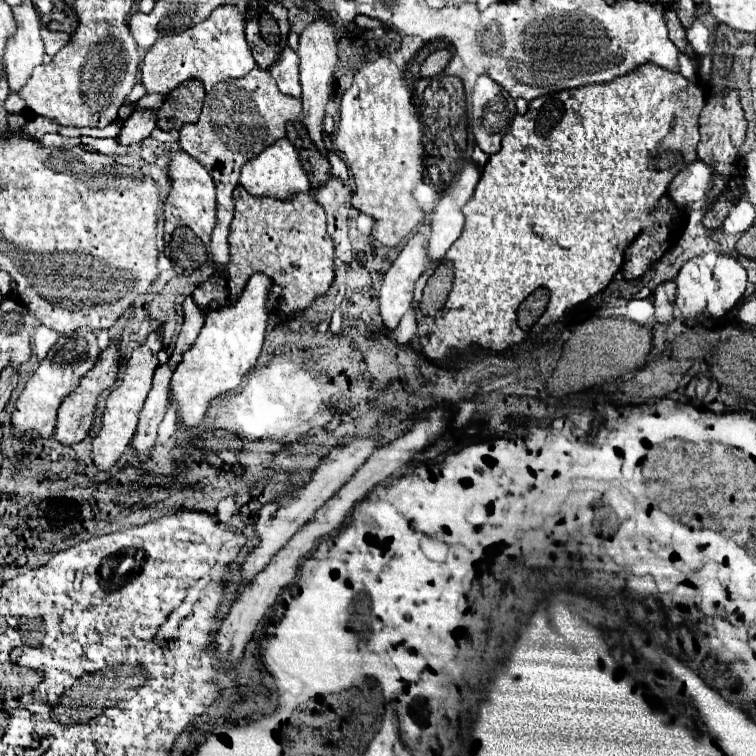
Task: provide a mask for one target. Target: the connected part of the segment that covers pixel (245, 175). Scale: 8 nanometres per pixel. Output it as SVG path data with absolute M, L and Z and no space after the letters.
M282 138L274 146L266 148L260 156L250 160L240 174L240 184L252 194L252 196L270 196L276 200L290 200L298 192L308 192L308 176L304 174L304 168L300 164L298 150L290 144L290 140Z

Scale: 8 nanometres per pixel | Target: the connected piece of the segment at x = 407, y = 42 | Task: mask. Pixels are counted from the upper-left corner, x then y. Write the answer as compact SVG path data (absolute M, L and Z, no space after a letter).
M419 36L404 37L400 48L404 60L410 61L424 45L425 42Z

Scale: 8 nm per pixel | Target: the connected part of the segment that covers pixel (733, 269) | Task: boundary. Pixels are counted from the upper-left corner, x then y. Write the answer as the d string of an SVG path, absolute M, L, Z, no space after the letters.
M722 254L716 256L713 261L711 264L712 261L704 256L692 258L680 268L676 276L676 286L678 286L676 308L686 320L700 320L704 316L722 318L742 300L746 292L746 282L748 282L746 270L742 268L742 264L738 264L736 258Z

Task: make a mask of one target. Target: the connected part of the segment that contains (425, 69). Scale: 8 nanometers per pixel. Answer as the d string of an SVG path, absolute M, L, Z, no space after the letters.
M434 50L422 64L420 68L420 76L422 78L430 78L430 76L436 76L440 72L444 72L444 68L448 66L448 60L450 60L450 52L448 50Z

